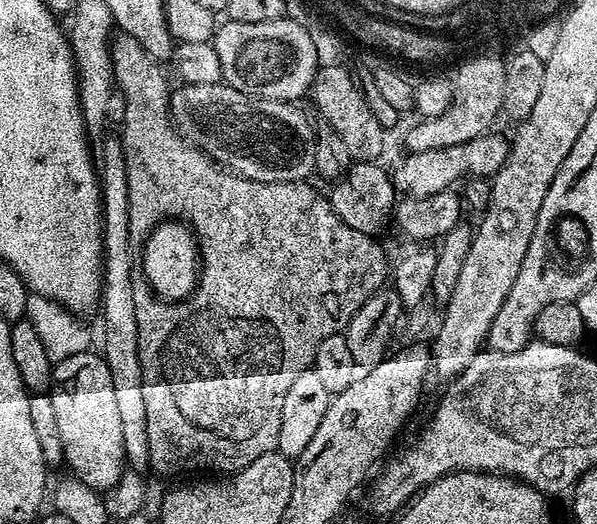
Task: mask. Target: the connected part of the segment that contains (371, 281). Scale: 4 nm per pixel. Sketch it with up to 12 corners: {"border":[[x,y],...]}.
{"border":[[109,46],[130,234],[199,280],[137,283],[149,467],[276,450],[319,343],[382,292],[376,236],[304,181],[222,169]]}

